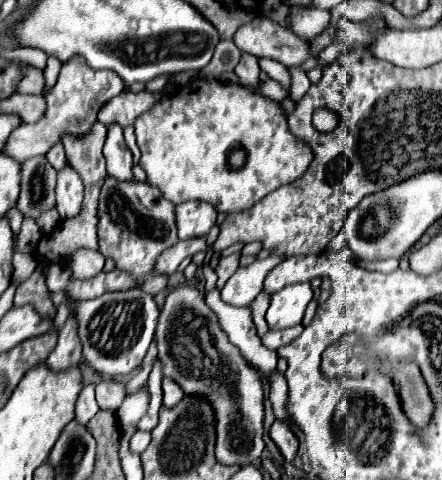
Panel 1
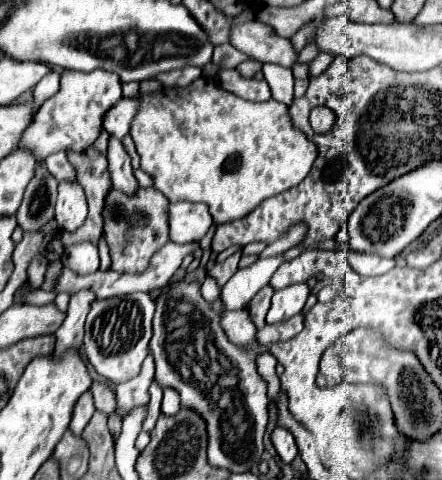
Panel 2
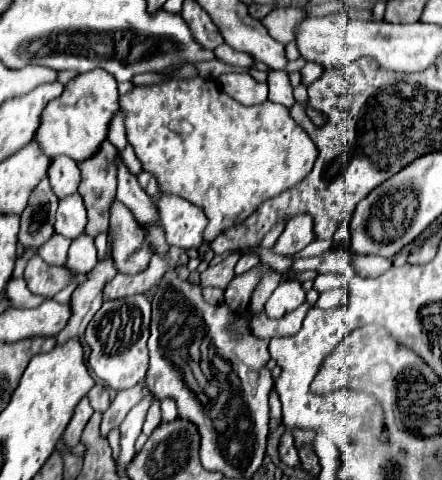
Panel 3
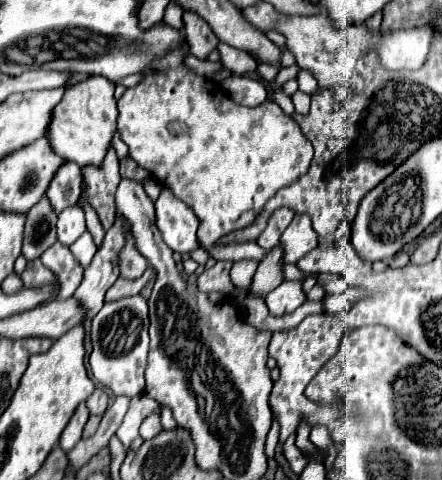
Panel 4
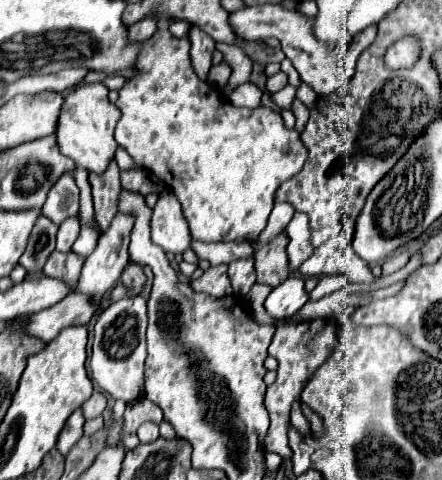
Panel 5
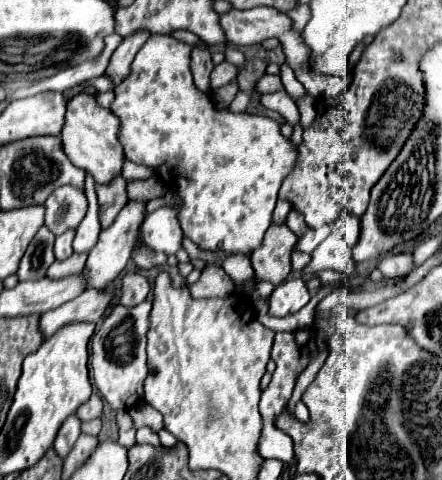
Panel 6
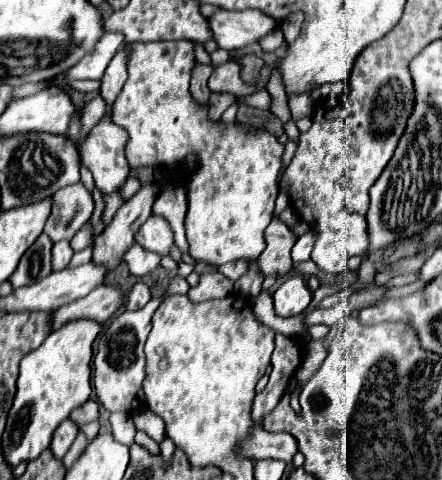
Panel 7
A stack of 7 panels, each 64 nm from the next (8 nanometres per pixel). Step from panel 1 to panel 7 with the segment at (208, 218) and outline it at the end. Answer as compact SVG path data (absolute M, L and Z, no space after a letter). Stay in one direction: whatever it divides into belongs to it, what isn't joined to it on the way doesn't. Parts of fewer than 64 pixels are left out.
M152 216L152 220L146 220L140 226L140 230L134 236L134 242L140 244L148 252L166 256L170 252L170 246L174 244L174 238L172 238L172 230L164 218Z

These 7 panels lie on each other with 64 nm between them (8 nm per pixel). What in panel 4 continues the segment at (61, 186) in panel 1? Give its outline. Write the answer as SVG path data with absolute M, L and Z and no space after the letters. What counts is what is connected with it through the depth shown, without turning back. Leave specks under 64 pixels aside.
M76 204L76 208L68 208L64 212L60 212L58 216L58 242L64 246L74 244L82 232L86 230L86 222L84 222L84 212L82 208Z

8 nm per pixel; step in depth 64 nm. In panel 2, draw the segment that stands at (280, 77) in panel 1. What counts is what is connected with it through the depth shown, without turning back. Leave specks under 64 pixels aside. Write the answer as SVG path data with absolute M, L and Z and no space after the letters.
M264 64L262 72L264 72L264 78L266 78L268 86L270 86L272 100L290 106L292 100L294 100L292 70L290 68L280 68L278 64Z

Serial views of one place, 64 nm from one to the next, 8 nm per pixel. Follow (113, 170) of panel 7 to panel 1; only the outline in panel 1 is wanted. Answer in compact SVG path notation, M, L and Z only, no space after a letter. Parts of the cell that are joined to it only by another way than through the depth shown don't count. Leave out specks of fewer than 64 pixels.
M72 60L68 64L62 66L56 88L52 88L52 92L48 92L46 98L46 112L44 116L34 122L34 124L22 124L8 140L4 154L24 162L28 158L34 156L46 156L48 150L56 144L62 142L64 136L76 136L82 138L86 134L90 134L92 124L98 120L98 110L112 100L114 96L122 94L124 90L124 82L120 80L120 76L116 76L116 72L108 72L108 70L92 70L88 68L82 60Z

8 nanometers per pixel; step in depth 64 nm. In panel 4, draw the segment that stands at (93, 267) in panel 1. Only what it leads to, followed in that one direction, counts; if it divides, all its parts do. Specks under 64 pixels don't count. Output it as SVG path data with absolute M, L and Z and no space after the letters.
M86 230L72 246L70 246L70 252L74 254L74 258L82 264L82 266L88 266L88 262L92 262L90 258L96 254L96 244L92 240L92 234Z

